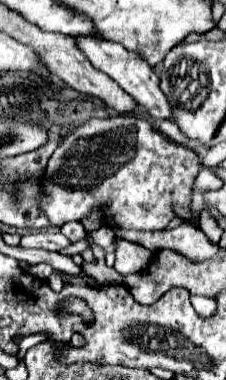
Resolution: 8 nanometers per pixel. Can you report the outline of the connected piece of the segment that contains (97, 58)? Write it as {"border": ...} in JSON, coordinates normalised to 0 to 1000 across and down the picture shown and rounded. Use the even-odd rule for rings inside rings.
{"border":[[[341,97],[341,118],[394,150],[412,176],[429,176],[438,187],[473,192],[500,213],[518,213],[518,224],[544,239],[562,239],[677,313],[695,313],[695,318],[704,313],[765,318],[765,292],[757,292],[757,276],[748,276],[730,245],[704,229],[704,203],[677,187],[677,176],[615,139],[562,134],[535,113],[500,113],[500,108],[473,108],[473,103],[456,103],[456,108],[385,108],[367,97]]]}

